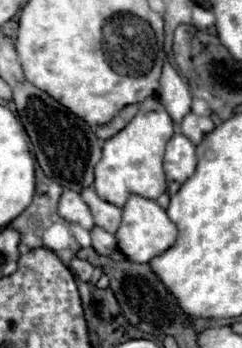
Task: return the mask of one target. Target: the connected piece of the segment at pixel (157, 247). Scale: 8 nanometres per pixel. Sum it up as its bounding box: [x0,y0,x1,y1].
[115,195,177,263]

